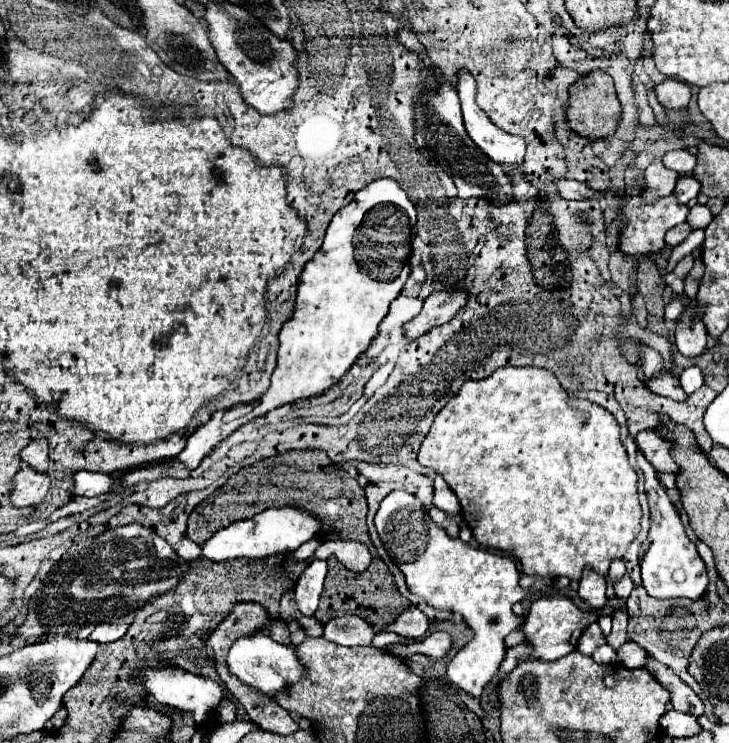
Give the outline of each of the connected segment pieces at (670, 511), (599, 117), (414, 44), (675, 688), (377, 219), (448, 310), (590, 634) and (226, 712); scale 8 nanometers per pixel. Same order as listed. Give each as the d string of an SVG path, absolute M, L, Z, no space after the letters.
M637 453L637 463L645 475L647 503L649 503L649 511L651 511L651 529L649 529L647 543L645 543L647 549L641 555L643 587L655 599L671 599L671 597L701 599L709 585L705 563L699 557L695 543L685 535L679 513L671 505L665 487L661 487L661 483L657 481L657 473L651 467L651 463L641 453Z
M591 71L585 77L577 79L569 87L565 121L567 121L567 125L575 133L579 133L583 137L591 137L591 139L609 137L609 135L615 133L615 127L617 127L619 119L621 119L621 105L619 105L619 99L615 95L613 79L607 73L603 73L603 71Z
M405 21L405 29L399 31L399 43L403 43L411 51L421 51L421 43L413 31L409 31L409 21Z
M655 659L647 661L647 669L671 693L671 705L675 711L689 713L693 717L705 715L703 701L693 693L693 689L689 689L685 683L681 683L681 679L677 679L677 675L673 675L673 671L669 671L667 667L661 667L661 663L655 663Z
M393 179L369 183L349 205L335 213L321 249L305 263L297 281L293 315L279 331L279 353L271 387L253 403L253 409L239 419L225 423L225 411L213 413L211 419L189 437L185 451L177 457L187 469L195 469L225 437L247 421L297 399L321 395L349 371L377 335L377 327L387 315L391 301L399 295L409 277L411 229L415 227L415 217L417 211L413 203Z
M461 291L431 293L423 303L421 313L403 325L403 335L411 341L421 337L431 327L447 323L461 307L465 307L465 303L467 303L467 295Z
M593 623L589 629L585 629L585 635L581 635L579 643L577 643L577 649L583 653L583 655L591 655L599 645L605 643L605 637L599 629L597 623Z
M223 699L221 705L219 705L219 711L217 711L219 721L223 721L223 723L231 723L231 721L235 719L235 715L237 715L237 707L235 707L235 703L233 703L231 699Z

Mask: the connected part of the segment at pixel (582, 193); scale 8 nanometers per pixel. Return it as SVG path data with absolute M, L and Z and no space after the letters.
M555 177L553 183L557 185L557 193L563 199L575 199L575 201L589 201L589 199L599 199L597 191L591 191L589 187L585 187L583 183L569 179L569 177Z

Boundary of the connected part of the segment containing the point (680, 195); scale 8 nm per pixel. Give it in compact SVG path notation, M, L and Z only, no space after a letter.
M679 177L673 195L677 197L679 203L687 203L699 195L699 189L701 189L701 185L695 177Z

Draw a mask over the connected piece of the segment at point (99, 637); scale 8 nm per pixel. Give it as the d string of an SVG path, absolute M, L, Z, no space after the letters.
M101 623L93 629L93 633L89 635L91 641L97 641L97 643L111 643L111 641L117 641L125 635L129 625L107 625L107 623Z

